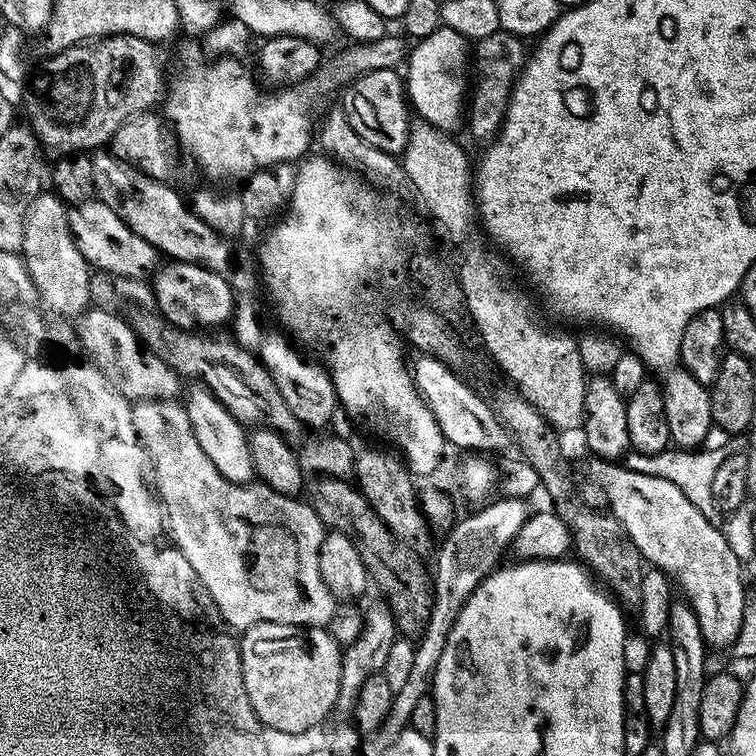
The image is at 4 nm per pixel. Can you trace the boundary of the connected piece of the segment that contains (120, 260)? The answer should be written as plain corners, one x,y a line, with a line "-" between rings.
99,200
73,207
68,220
78,248
93,269
120,276
122,280
144,280
159,267
159,249
141,236
135,236
122,218

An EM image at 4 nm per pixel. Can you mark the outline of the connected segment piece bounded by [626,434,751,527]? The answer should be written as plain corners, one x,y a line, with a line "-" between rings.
749,435
731,437
728,444
719,450
708,451
703,450
683,450
671,448
658,455
648,455
638,451
629,453
626,458
626,466
629,470
646,476
654,476
656,478
664,478
670,480
686,494
690,502
700,510
701,514
709,520
711,524
719,527
721,525
721,518
724,517
721,506
713,496
714,479
719,469
724,466
728,459
740,455
747,455
749,442
751,437

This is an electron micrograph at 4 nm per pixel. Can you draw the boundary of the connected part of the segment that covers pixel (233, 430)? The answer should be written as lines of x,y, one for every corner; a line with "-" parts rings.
192,382
187,385
189,392
186,407
188,410
188,421
194,426
194,434
198,438
198,446
206,450
206,458
214,462
218,472
227,481
236,485
251,483
255,479
255,466
251,456
249,433
245,426
240,424
238,418
230,414
230,410
210,392
207,385
201,382

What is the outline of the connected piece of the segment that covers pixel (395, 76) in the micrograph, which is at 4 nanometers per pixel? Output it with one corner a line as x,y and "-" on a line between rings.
395,68
374,70
351,81
348,90
346,113
353,130
366,143
382,152
403,154
408,148
414,123
405,77

